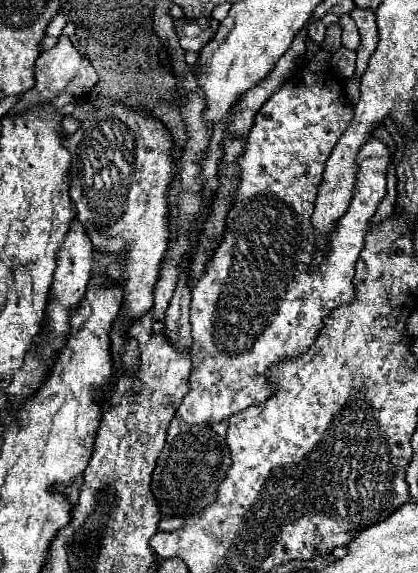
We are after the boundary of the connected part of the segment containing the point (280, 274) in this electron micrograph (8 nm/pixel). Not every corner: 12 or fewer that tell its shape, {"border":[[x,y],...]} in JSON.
{"border":[[301,71],[259,109],[227,233],[193,289],[179,417],[273,395],[353,301],[389,149],[309,271],[325,161],[351,123]]}

